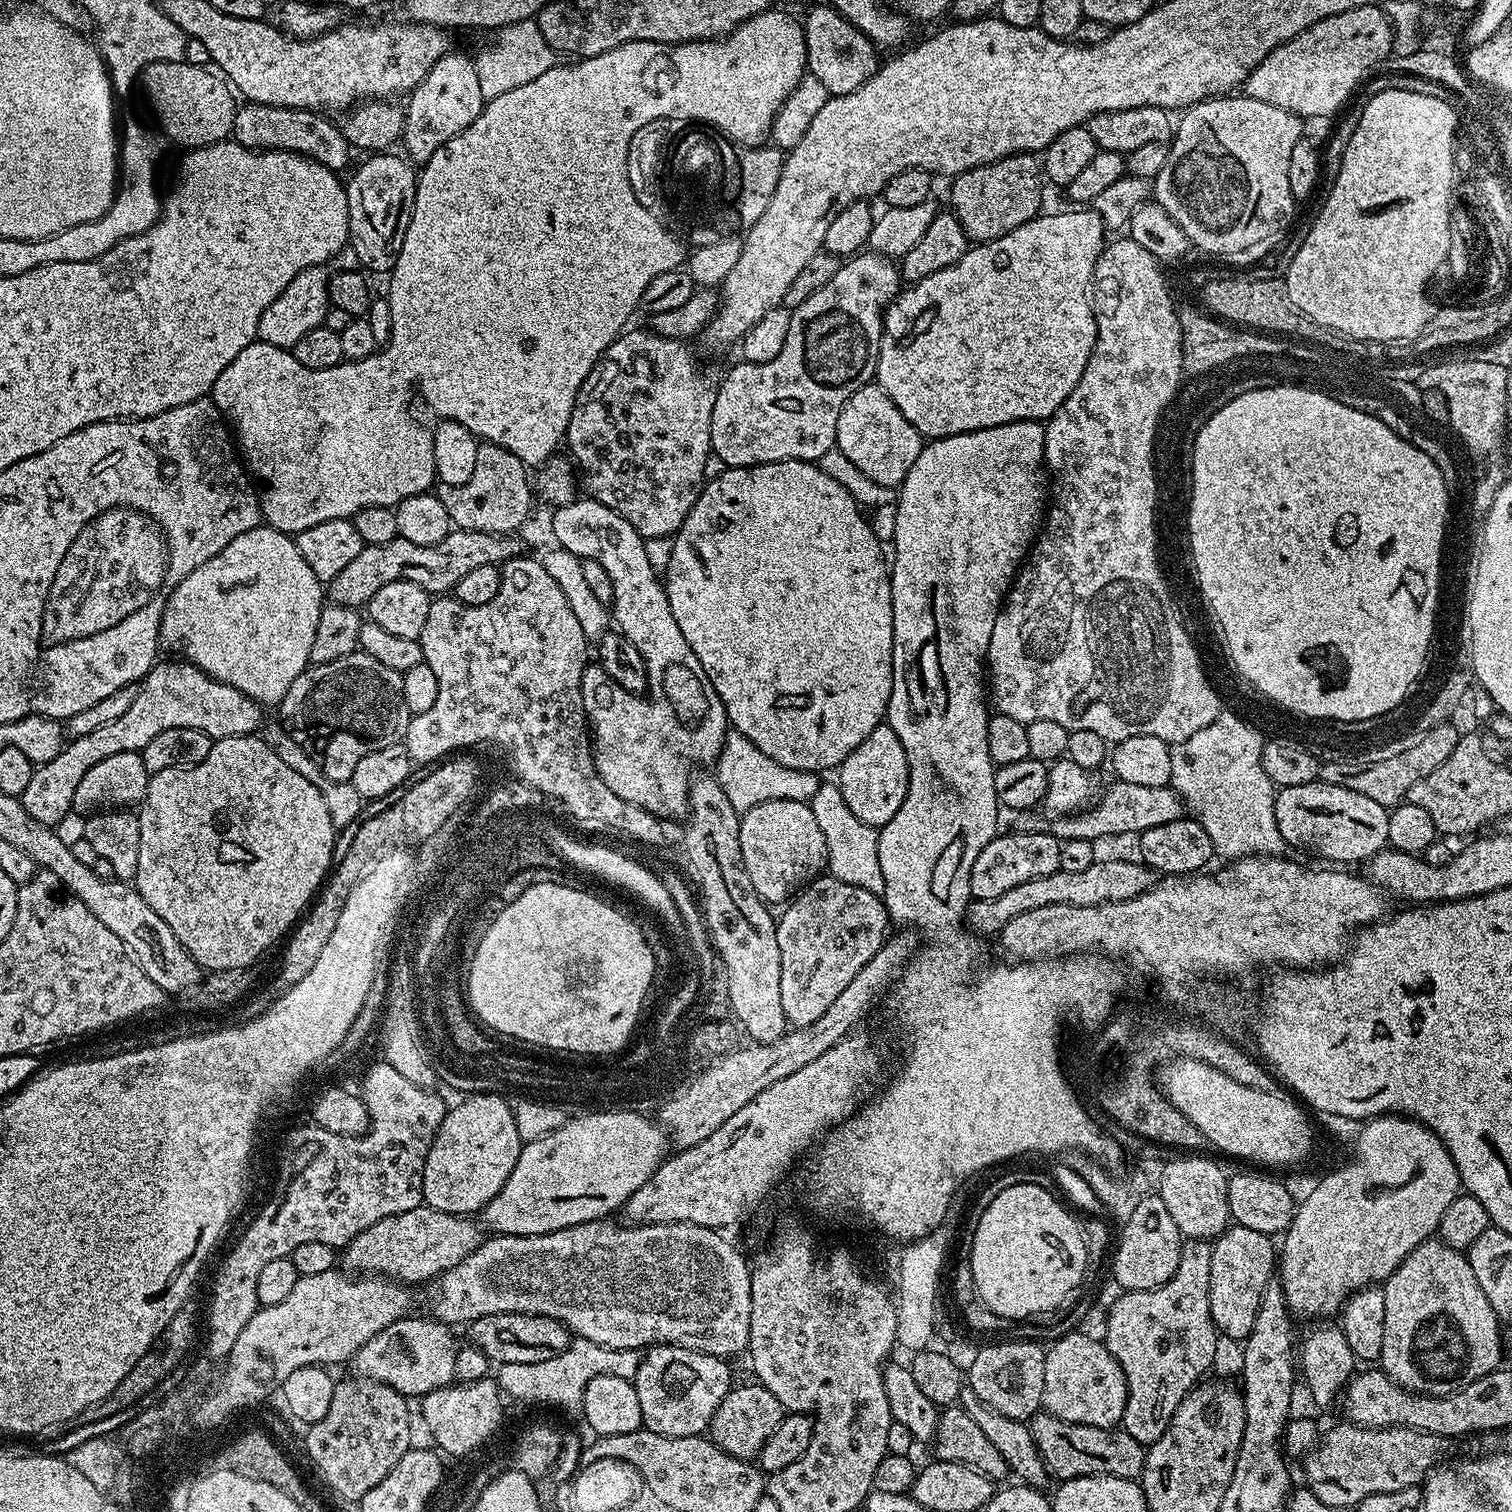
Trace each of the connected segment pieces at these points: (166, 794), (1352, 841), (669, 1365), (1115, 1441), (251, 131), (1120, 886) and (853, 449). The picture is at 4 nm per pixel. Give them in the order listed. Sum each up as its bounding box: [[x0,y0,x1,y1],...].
[[134,734,338,974],[1274,778,1389,866],[636,1344,734,1438],[1030,1414,1145,1481],[231,102,350,170],[967,858,1158,937],[836,382,925,489]]

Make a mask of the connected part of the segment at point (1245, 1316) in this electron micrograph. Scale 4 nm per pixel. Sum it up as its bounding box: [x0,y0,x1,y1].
[1210,1226,1278,1342]

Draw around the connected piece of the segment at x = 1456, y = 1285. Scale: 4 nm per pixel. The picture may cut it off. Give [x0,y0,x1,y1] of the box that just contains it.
[1378,1238,1504,1396]

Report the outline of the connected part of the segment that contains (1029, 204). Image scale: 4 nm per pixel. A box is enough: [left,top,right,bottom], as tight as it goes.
[950,153,1042,241]

